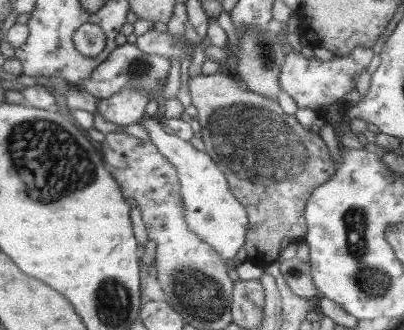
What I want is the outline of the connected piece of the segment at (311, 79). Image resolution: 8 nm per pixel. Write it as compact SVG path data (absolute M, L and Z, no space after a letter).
M359 46L349 54L324 61L309 52L296 52L291 49L286 54L285 62L278 76L280 88L293 98L298 108L311 108L311 110L324 114L328 106L337 104L345 112L347 106L341 102L348 92L356 88L353 78L357 78L365 68L368 68L373 56L375 54L371 48Z

